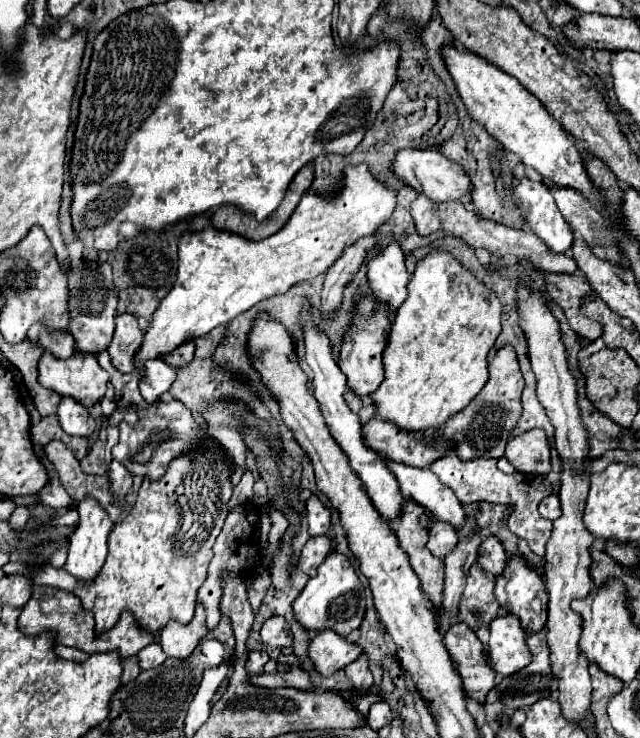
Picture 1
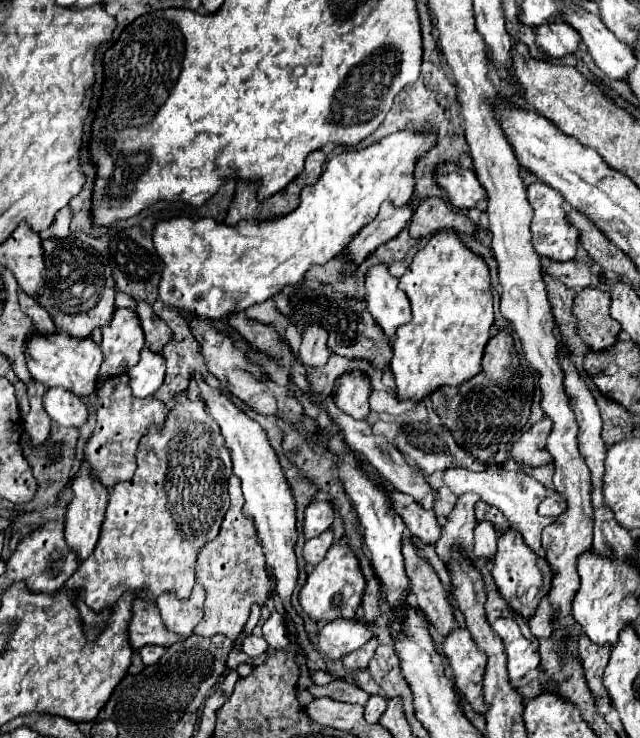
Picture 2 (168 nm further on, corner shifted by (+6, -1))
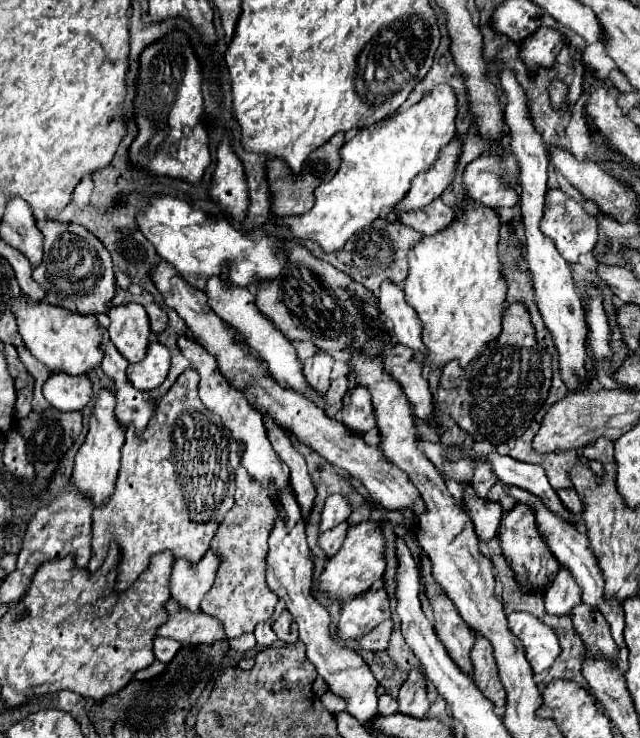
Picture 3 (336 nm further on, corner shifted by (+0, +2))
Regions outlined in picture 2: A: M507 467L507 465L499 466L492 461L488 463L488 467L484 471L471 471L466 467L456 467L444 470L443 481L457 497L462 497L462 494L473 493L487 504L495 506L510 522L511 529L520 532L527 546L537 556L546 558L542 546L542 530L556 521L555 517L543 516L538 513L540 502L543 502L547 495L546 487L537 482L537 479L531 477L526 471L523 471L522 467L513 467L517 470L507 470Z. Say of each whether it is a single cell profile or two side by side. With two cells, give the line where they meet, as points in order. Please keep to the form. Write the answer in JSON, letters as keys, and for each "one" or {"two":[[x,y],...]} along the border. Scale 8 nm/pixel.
{"A":"one"}

